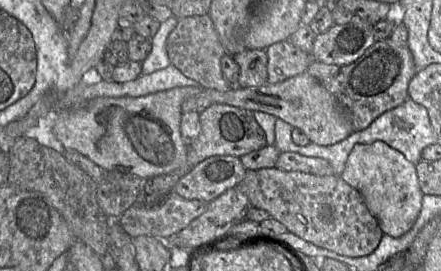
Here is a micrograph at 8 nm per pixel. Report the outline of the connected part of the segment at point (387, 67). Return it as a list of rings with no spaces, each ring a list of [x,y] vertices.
[[[388,37],[377,40],[349,65],[325,64],[313,60],[307,72],[349,113],[354,131],[362,131],[383,113],[401,105],[408,98],[408,85],[418,70],[408,45],[396,44]]]

